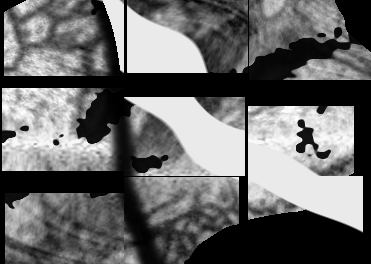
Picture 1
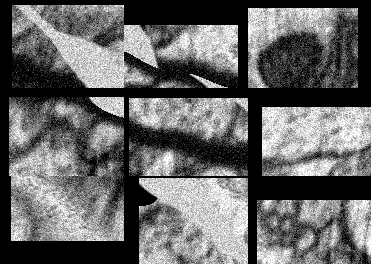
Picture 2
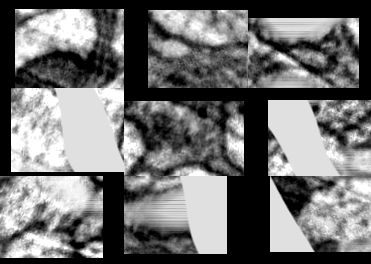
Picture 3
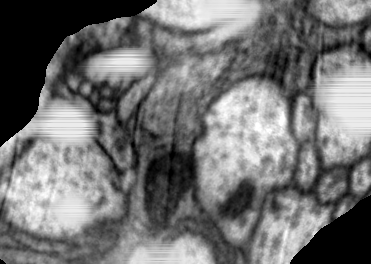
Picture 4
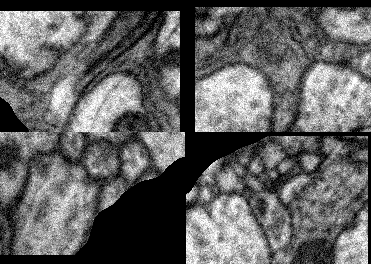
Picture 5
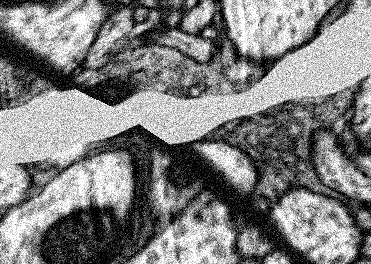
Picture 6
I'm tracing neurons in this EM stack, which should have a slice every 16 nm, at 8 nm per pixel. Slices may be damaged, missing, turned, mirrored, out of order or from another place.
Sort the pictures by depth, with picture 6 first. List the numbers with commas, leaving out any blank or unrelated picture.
6, 3, 1, 4, 5, 2

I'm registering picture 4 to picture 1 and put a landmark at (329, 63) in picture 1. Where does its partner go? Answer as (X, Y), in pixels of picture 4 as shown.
(55, 231)

